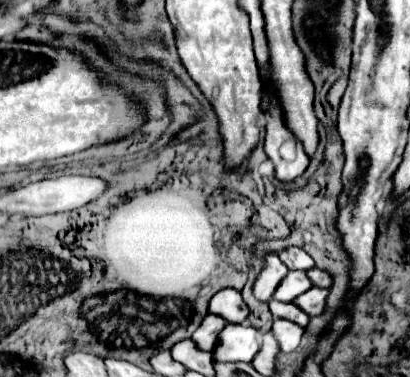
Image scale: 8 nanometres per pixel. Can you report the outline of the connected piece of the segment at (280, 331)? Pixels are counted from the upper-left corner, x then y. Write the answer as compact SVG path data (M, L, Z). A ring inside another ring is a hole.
M275 318L275 322L273 322L273 334L277 336L281 352L293 352L301 344L305 328L295 324L295 322L291 322L291 320Z

